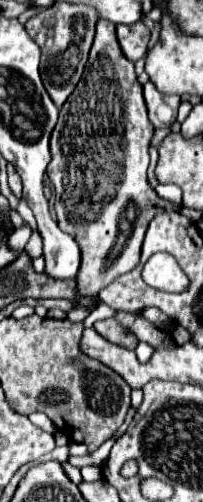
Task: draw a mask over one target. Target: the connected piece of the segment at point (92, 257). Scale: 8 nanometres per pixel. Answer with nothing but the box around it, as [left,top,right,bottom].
[48,21,178,303]

